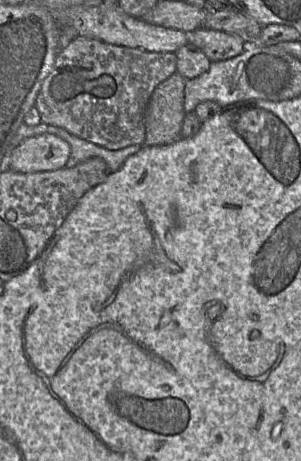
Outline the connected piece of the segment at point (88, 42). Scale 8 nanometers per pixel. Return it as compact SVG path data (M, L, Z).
M77 36L67 46L58 50L53 70L43 80L39 93L37 94L35 106L39 111L41 122L63 128L81 139L85 139L108 150L120 150L131 145L142 146L145 141L144 117L147 104L154 89L176 72L176 60L175 52L149 52L137 48L108 44L97 39Z

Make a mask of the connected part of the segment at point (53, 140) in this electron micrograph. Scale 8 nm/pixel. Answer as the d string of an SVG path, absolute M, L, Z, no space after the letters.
M53 134L24 139L11 154L10 170L35 173L61 169L70 156L68 142Z

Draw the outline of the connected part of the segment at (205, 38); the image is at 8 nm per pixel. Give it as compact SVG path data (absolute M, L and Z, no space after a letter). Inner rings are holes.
M206 27L186 33L187 44L198 47L211 62L235 57L241 54L248 45L235 34Z

